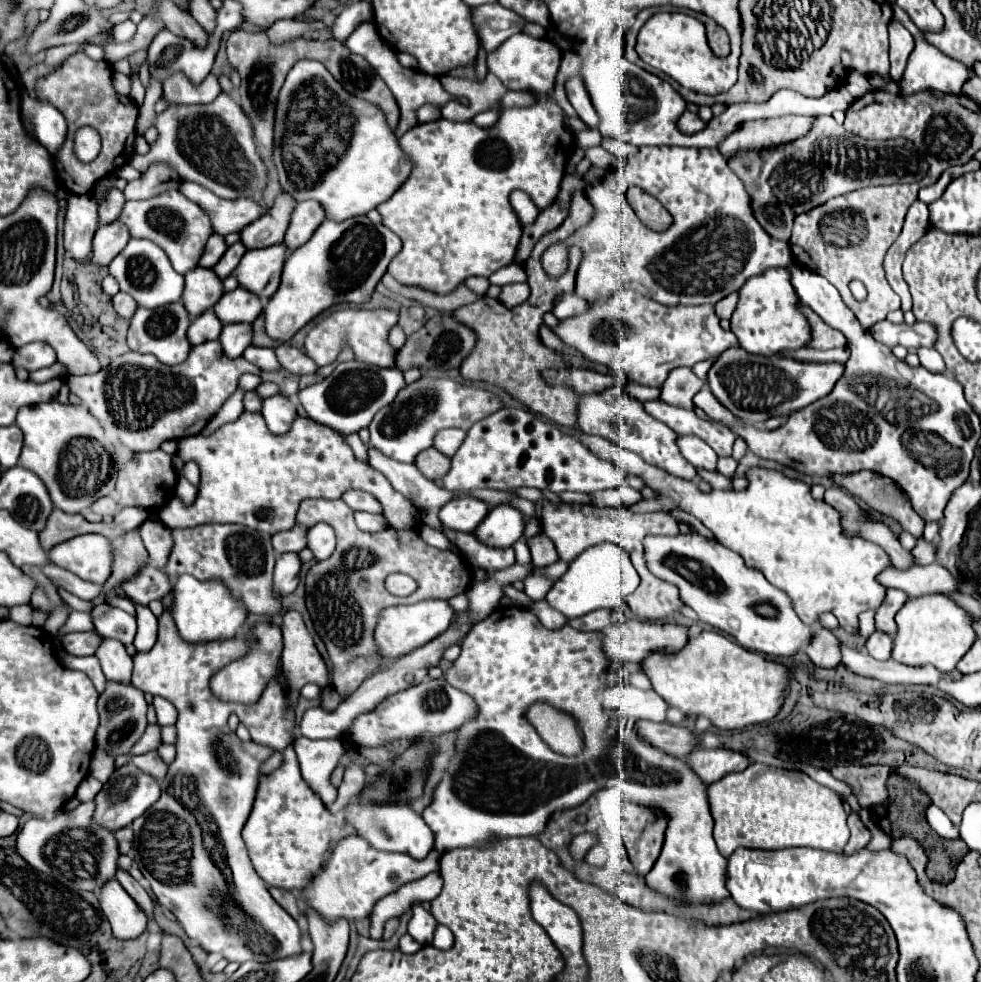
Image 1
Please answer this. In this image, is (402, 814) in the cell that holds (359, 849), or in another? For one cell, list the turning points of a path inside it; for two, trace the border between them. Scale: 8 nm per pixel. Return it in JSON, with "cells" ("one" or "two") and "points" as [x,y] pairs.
{"cells":"two","points":[[357,835],[365,838],[374,848],[388,852],[404,853],[416,860],[423,860],[429,854]]}

